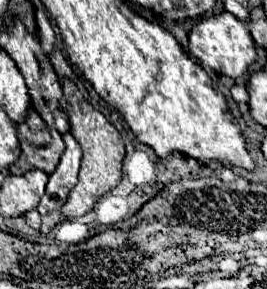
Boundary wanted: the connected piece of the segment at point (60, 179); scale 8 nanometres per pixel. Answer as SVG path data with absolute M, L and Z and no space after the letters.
M64 133L62 135L66 149L60 157L60 163L56 167L56 171L50 175L50 181L46 185L46 193L38 203L38 213L46 215L50 211L60 209L66 203L66 197L70 193L70 189L76 185L80 170L80 145L78 141L72 137L72 133Z

